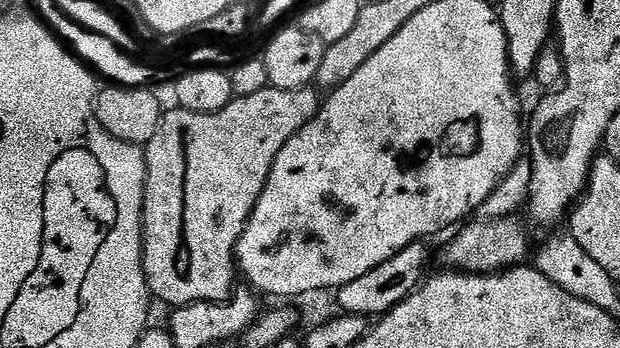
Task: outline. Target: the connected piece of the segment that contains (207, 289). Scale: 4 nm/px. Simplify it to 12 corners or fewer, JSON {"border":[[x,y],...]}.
{"border":[[322,105],[173,108],[144,150],[144,275],[223,302],[272,166]]}

